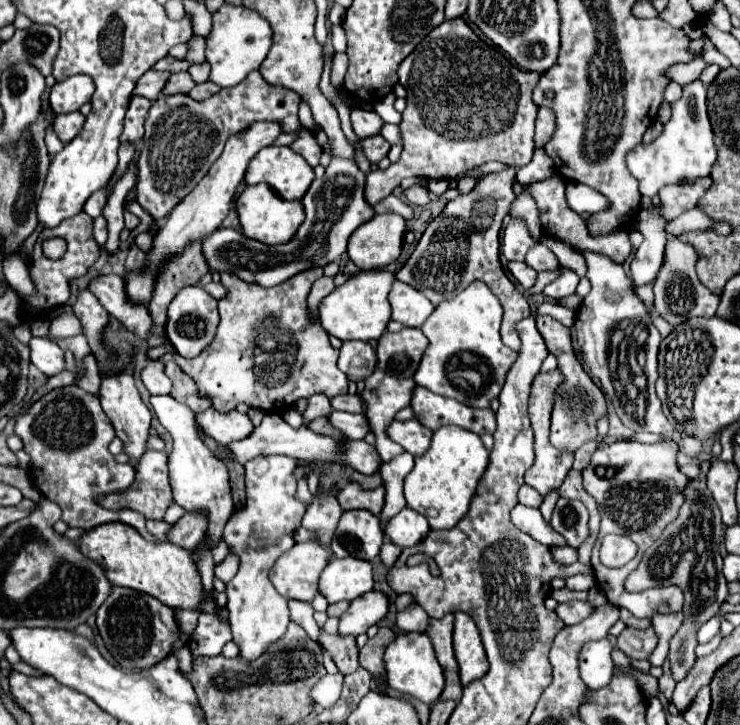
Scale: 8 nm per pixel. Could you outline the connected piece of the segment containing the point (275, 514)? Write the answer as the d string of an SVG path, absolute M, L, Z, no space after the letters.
M260 456L244 464L246 468L246 506L240 508L224 528L224 540L230 544L230 552L240 556L240 568L236 576L226 584L228 610L232 640L240 648L244 660L256 660L266 652L274 640L286 634L290 622L288 598L276 592L268 580L272 564L290 550L294 542L294 532L300 528L300 520L306 506L294 498L296 464L288 456Z

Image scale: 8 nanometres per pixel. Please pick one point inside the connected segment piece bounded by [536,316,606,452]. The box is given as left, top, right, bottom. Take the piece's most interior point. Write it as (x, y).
(579, 403)

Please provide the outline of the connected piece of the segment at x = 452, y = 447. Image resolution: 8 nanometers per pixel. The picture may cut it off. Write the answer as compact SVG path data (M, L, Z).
M438 428L426 454L414 458L414 468L404 480L406 504L424 514L430 528L454 528L468 512L470 498L488 466L488 450L482 440L464 428Z

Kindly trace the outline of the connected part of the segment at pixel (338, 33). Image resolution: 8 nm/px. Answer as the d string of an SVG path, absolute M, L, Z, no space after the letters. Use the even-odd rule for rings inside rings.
M332 26L334 30L334 36L332 36L332 46L334 46L334 52L344 52L346 50L346 36L344 36L344 30L342 26Z

